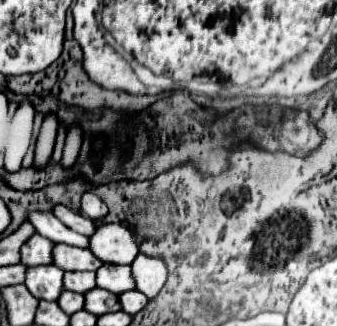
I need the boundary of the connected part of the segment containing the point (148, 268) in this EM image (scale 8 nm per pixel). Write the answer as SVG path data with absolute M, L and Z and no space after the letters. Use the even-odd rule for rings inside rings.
M139 254L131 264L131 274L137 290L147 298L155 298L167 280L167 268L159 258Z

